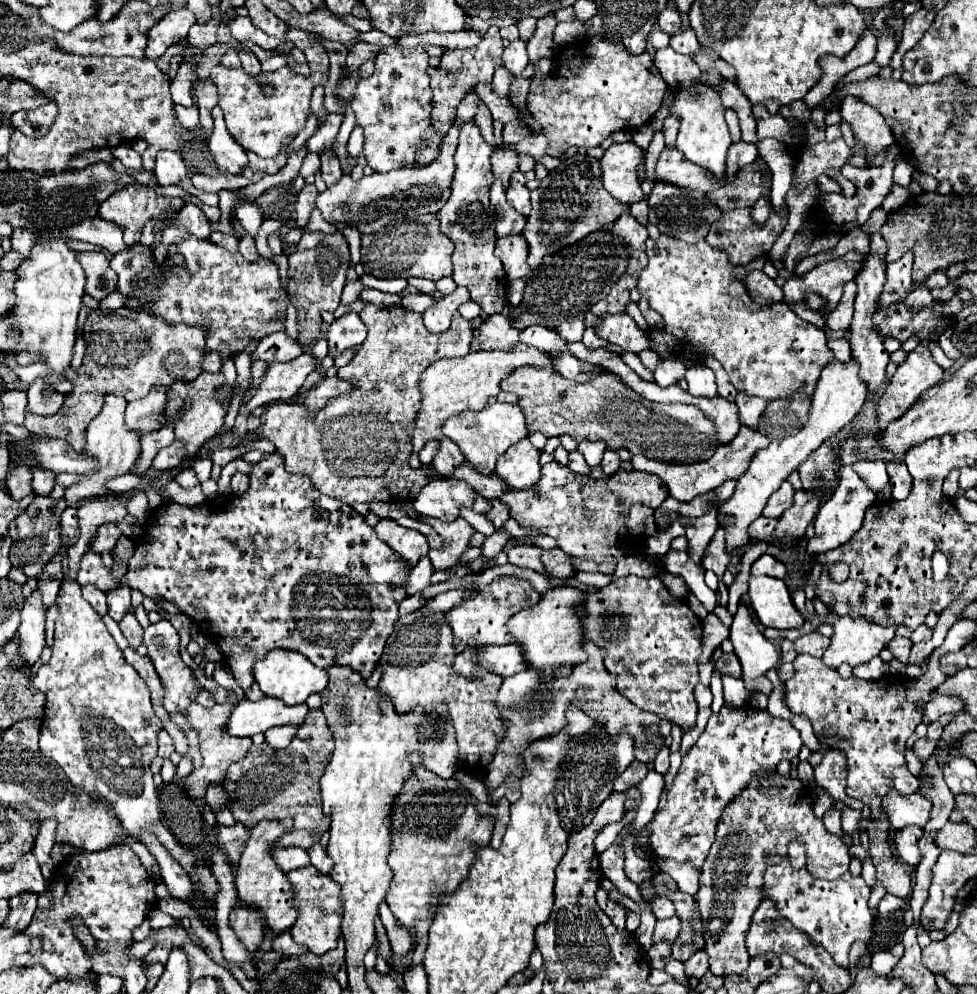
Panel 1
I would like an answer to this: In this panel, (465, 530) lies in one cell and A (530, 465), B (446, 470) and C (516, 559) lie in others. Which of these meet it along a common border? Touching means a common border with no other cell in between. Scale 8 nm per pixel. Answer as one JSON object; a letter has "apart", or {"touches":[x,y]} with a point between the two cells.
{"A":"apart","B":"apart","C":"apart"}

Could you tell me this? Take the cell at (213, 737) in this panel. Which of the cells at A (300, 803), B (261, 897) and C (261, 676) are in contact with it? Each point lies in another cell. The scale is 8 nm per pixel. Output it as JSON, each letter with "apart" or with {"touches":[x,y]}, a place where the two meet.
{"A":{"touches":[236,762]},"B":"apart","C":"apart"}

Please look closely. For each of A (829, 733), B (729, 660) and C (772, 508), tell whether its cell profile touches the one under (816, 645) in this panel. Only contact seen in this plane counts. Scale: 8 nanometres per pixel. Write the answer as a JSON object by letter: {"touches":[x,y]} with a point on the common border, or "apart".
{"A":{"touches":[809,654]},"B":"apart","C":"apart"}

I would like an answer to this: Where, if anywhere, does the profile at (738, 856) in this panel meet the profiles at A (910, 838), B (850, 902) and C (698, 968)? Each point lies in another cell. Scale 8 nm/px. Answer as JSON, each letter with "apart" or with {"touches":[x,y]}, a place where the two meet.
{"A":"apart","B":{"touches":[822,878]},"C":{"touches":[708,957]}}

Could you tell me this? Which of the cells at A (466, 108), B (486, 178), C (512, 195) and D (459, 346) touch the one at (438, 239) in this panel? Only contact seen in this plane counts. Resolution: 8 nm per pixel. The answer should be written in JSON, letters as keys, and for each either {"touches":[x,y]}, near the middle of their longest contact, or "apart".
{"A":{"touches":[399,219]},"B":{"touches":[450,239]},"C":"apart","D":"apart"}

